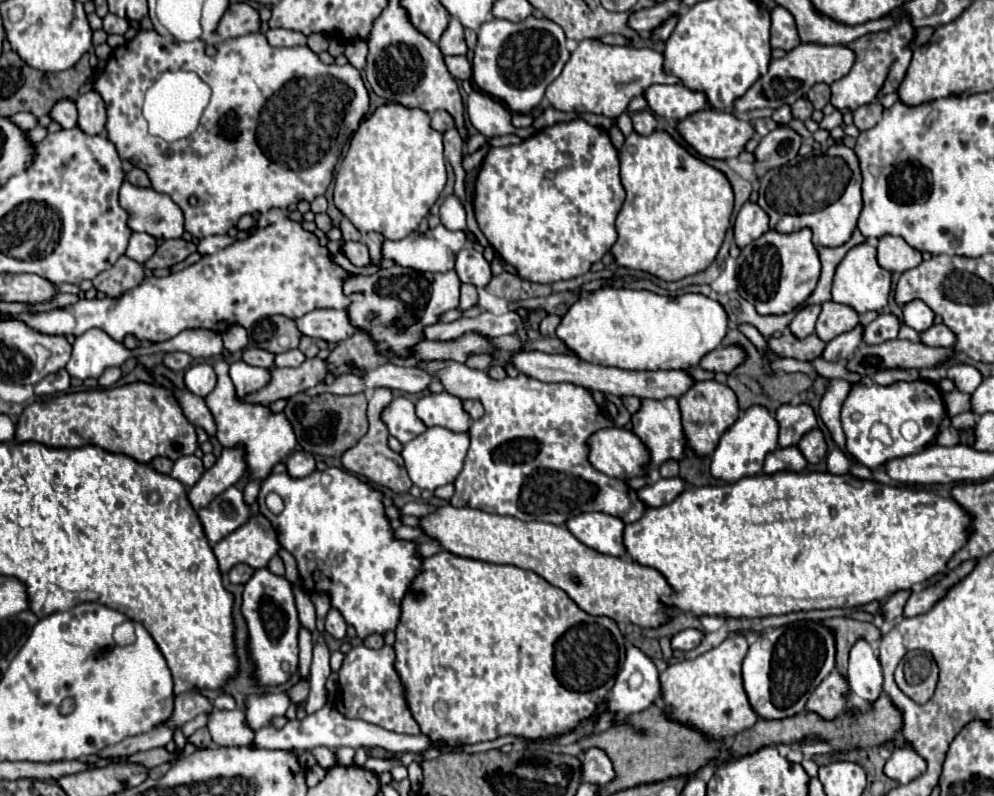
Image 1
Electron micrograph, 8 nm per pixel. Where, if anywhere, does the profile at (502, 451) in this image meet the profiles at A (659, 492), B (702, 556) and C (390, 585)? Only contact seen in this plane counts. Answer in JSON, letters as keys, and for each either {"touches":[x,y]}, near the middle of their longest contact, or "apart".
{"A":{"touches":[641,500]},"B":{"touches":[638,518]},"C":"apart"}

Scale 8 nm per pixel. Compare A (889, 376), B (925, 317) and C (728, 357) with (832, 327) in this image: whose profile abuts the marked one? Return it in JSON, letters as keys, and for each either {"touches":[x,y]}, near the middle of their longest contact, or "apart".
{"A":"apart","B":"apart","C":"apart"}

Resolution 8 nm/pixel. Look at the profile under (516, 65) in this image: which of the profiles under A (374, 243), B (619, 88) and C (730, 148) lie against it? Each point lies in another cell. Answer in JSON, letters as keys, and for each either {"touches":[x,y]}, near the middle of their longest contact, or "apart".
{"A":"apart","B":{"touches":[558,76]},"C":"apart"}

